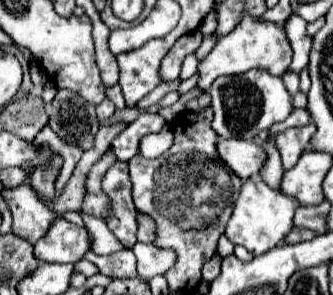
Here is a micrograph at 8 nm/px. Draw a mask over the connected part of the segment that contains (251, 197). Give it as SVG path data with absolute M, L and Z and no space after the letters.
M247 179L241 187L241 195L235 203L225 235L233 245L241 245L253 255L263 255L285 241L285 237L293 229L293 215L295 215L295 203L291 197L271 189L263 181Z

